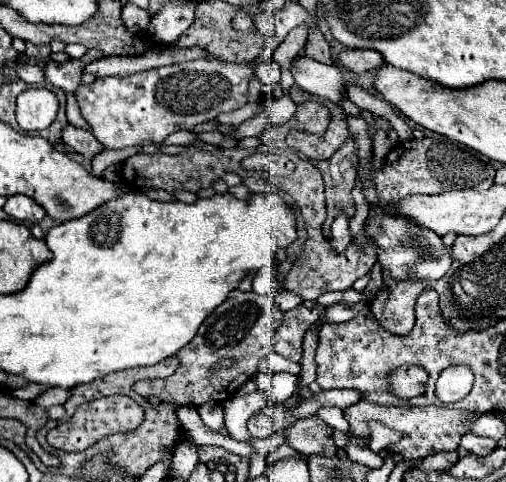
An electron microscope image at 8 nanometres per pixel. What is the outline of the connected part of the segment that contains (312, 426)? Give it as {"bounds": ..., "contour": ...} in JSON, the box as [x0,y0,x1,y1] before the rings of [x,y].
{"bounds":[285,416,337,456],"contour":[[[311,416],[307,420],[297,420],[293,426],[287,428],[285,444],[307,456],[335,456],[337,446],[329,434],[331,426],[327,426],[317,416]]]}

